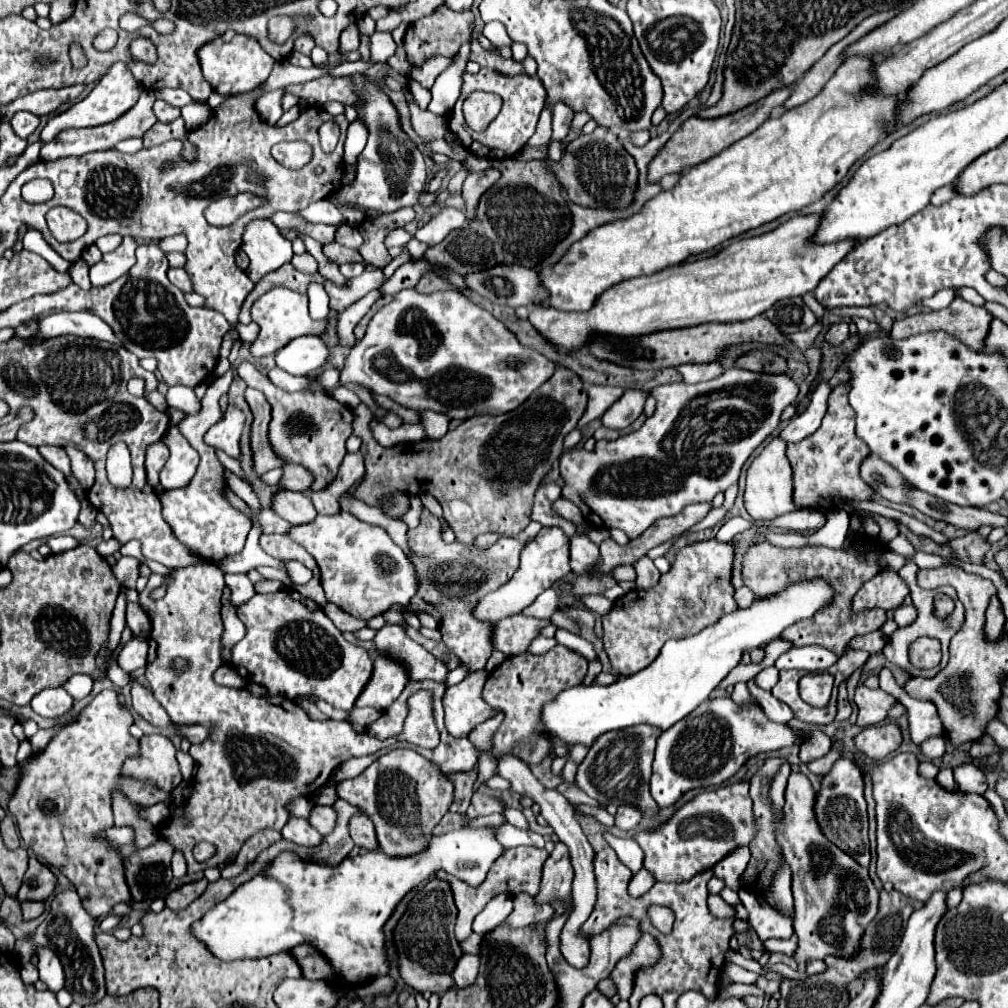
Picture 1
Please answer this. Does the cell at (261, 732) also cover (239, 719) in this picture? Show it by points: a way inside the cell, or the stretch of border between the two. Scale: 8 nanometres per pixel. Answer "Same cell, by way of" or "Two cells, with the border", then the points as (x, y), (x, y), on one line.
Same cell, by way of (248, 739), (239, 724)

